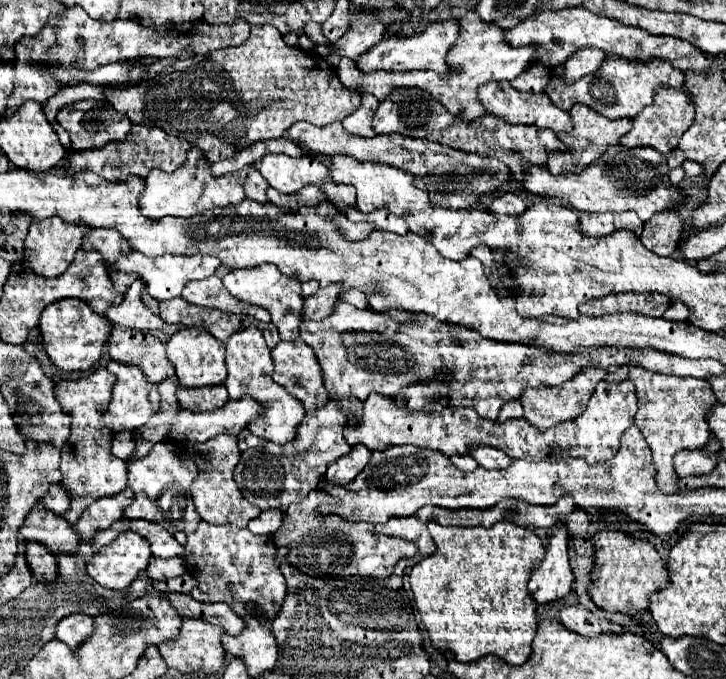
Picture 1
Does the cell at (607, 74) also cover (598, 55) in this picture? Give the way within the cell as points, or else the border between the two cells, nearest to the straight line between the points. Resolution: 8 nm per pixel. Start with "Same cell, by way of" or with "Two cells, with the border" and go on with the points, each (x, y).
Two cells, with the border (558, 72), (563, 77), (566, 85), (574, 84), (583, 76), (596, 72), (601, 67), (601, 64), (605, 62), (608, 55)

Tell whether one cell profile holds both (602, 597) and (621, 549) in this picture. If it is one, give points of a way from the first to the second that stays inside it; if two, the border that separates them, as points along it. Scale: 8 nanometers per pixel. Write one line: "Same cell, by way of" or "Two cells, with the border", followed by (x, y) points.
Same cell, by way of (603, 596)

